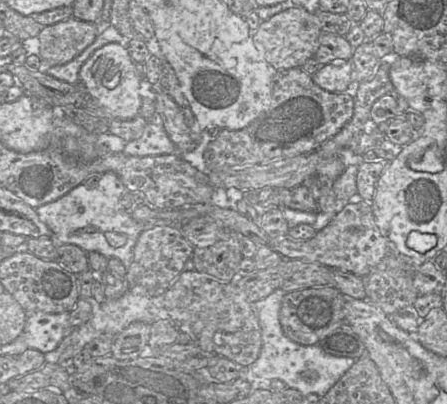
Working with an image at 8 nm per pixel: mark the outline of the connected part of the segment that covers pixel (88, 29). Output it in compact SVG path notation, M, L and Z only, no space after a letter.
M73 16L45 26L38 34L39 57L44 68L64 65L77 57L97 37L94 23Z

